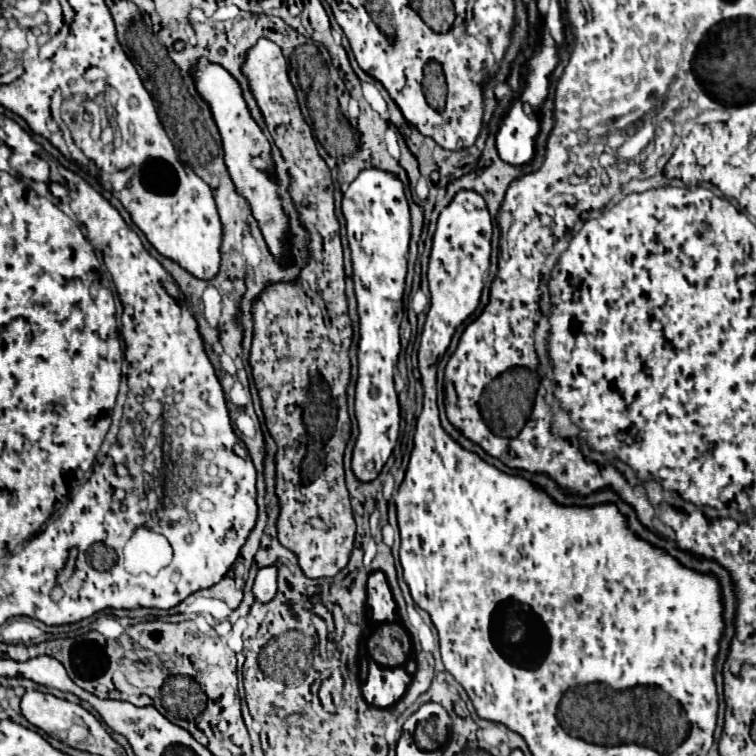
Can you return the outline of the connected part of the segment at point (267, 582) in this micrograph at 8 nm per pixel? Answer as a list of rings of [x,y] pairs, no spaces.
[[[268,566],[268,568],[262,568],[256,576],[256,582],[254,582],[254,596],[256,600],[272,600],[276,594],[276,568],[274,566]]]

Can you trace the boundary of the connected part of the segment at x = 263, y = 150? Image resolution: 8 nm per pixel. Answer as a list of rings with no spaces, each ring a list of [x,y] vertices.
[[[208,64],[206,68],[194,66],[192,74],[194,74],[198,94],[208,102],[208,106],[214,114],[216,126],[218,126],[220,136],[222,136],[222,146],[224,146],[224,152],[226,152],[226,166],[228,166],[228,172],[230,172],[230,176],[236,184],[236,190],[248,200],[248,204],[252,208],[252,214],[262,228],[262,234],[264,234],[264,240],[266,240],[270,252],[278,260],[284,260],[288,256],[288,244],[286,244],[288,218],[286,218],[286,214],[280,206],[274,174],[260,172],[252,164],[254,154],[270,154],[270,144],[268,144],[266,136],[262,134],[260,126],[250,116],[238,82],[222,66],[218,66],[218,64]]]

